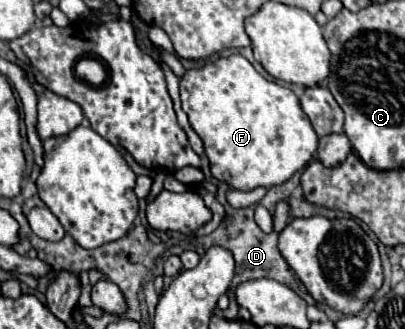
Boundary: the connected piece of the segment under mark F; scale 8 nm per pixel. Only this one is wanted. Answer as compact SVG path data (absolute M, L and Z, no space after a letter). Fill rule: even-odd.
M239 54L215 58L201 68L187 70L181 78L181 104L189 116L191 128L201 136L205 154L211 164L211 174L227 182L231 188L247 192L257 186L277 186L287 182L297 170L303 170L317 150L317 134L309 118L299 106L299 98L285 86L265 80L253 66Z

